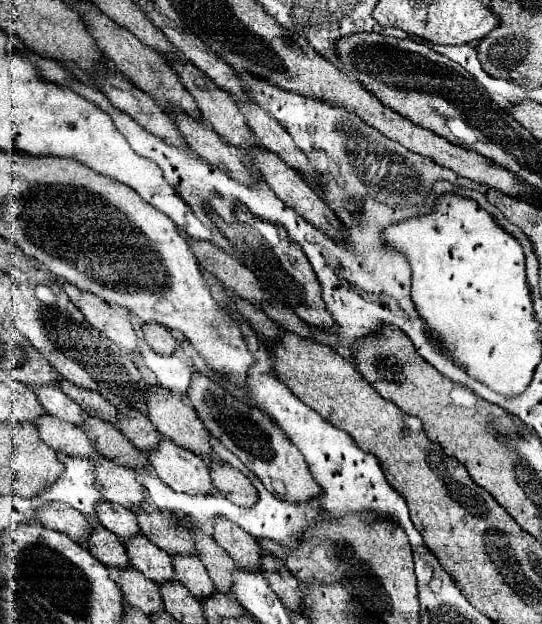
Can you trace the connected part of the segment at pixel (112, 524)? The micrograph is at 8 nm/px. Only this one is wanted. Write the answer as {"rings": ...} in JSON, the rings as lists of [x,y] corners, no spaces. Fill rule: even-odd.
{"rings":[[[109,502],[97,504],[97,516],[99,516],[101,524],[109,532],[113,532],[117,538],[121,538],[123,542],[141,534],[139,524],[137,524],[137,516],[131,510],[121,508],[119,504],[109,504]]]}

